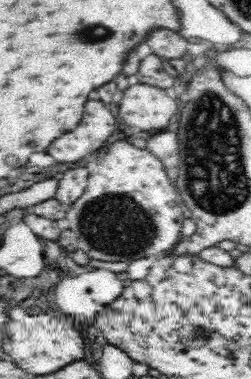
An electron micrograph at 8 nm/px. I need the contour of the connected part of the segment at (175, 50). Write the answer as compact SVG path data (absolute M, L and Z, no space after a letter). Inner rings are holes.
M155 27L155 29L149 31L149 35L145 37L145 43L147 43L149 47L153 47L151 51L167 60L173 57L181 58L190 41L188 38L183 37L179 31L165 27Z

